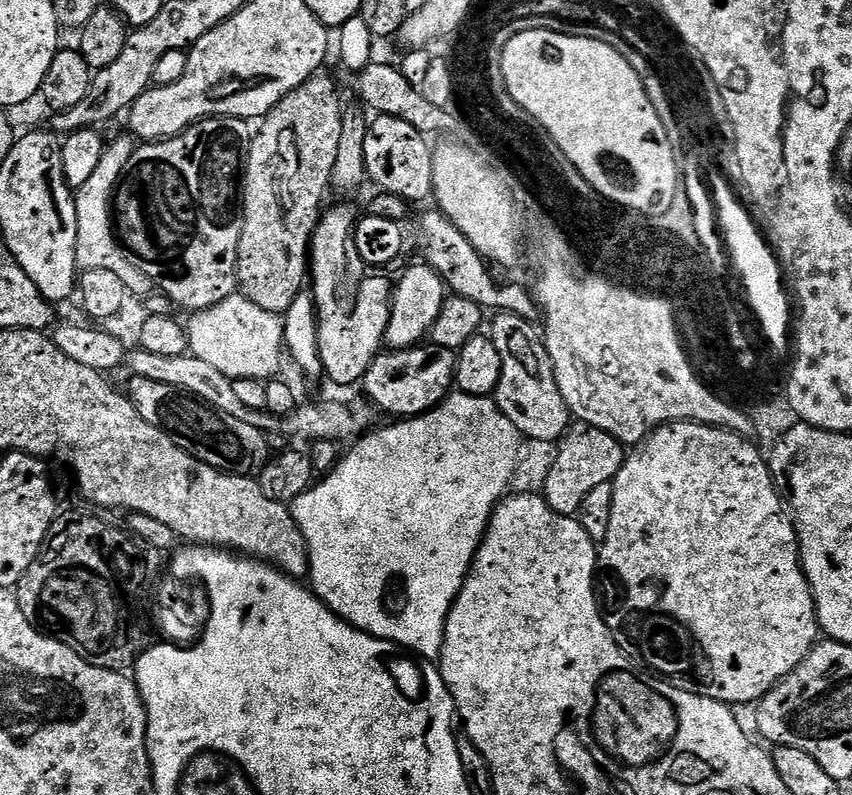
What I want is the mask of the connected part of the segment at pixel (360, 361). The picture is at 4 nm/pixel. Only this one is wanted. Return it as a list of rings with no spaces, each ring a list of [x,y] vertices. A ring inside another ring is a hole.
[[[336,208],[333,212],[325,211],[316,225],[309,248],[310,288],[316,302],[318,322],[318,346],[324,366],[324,376],[336,384],[359,385],[368,368],[381,355],[386,344],[388,325],[392,319],[391,287],[374,286],[366,280],[357,287],[356,305],[352,312],[344,305],[341,298],[332,297],[332,288],[340,278],[344,264],[344,242],[347,236],[353,236],[353,229],[358,214],[350,208]]]

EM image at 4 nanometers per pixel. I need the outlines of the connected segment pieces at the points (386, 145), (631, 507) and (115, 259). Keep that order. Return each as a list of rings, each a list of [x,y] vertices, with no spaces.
[[[377,115],[368,125],[366,134],[367,179],[377,184],[380,192],[398,195],[407,202],[429,199],[432,196],[434,166],[432,165],[433,145],[429,137],[410,126],[400,118]]]
[[[673,422],[664,424],[657,428],[647,440],[643,441],[635,449],[636,452],[627,457],[624,465],[618,470],[616,479],[612,481],[611,486],[614,490],[614,506],[610,510],[610,530],[606,538],[598,548],[598,564],[601,569],[604,568],[613,576],[608,584],[613,588],[612,592],[618,596],[623,592],[624,597],[617,604],[615,610],[615,619],[626,620],[626,614],[634,612],[638,618],[644,618],[644,633],[642,642],[664,642],[664,636],[654,636],[654,622],[658,626],[674,626],[674,622],[668,622],[666,616],[650,618],[650,606],[658,606],[658,602],[650,602],[652,598],[662,600],[674,600],[674,610],[686,612],[682,618],[692,618],[696,620],[696,632],[700,632],[700,642],[704,644],[714,672],[710,672],[708,678],[700,676],[700,684],[686,684],[690,694],[698,694],[706,698],[714,698],[718,702],[729,706],[736,704],[755,705],[756,701],[761,700],[769,690],[780,683],[785,676],[793,672],[796,667],[804,661],[806,654],[818,643],[818,637],[821,635],[820,623],[816,620],[816,603],[812,597],[812,588],[808,585],[807,578],[804,577],[804,566],[800,562],[800,544],[796,540],[795,523],[786,511],[785,501],[782,499],[775,480],[772,479],[772,470],[767,459],[760,457],[758,449],[752,445],[751,439],[739,436],[736,432],[730,432],[727,428],[713,428],[711,424],[693,424],[691,422]]]
[[[131,135],[120,136],[109,143],[102,154],[102,162],[98,162],[94,174],[82,182],[80,188],[75,189],[76,217],[78,218],[78,238],[76,239],[76,266],[81,273],[90,270],[110,270],[122,278],[125,289],[129,293],[137,292],[141,298],[147,297],[153,291],[154,281],[134,262],[130,262],[127,252],[120,247],[120,241],[114,231],[114,193],[116,185],[120,183],[126,166],[130,162],[134,151],[134,140]]]

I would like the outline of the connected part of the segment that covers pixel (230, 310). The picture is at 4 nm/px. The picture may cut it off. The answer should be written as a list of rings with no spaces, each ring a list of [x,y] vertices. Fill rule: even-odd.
[[[237,294],[218,302],[218,306],[210,306],[201,312],[193,312],[187,317],[188,352],[193,356],[202,358],[202,362],[222,370],[231,380],[250,378],[251,380],[273,379],[280,368],[280,363],[286,360],[284,347],[284,321],[279,315],[270,310],[262,310],[262,306],[254,306],[243,294]]]

